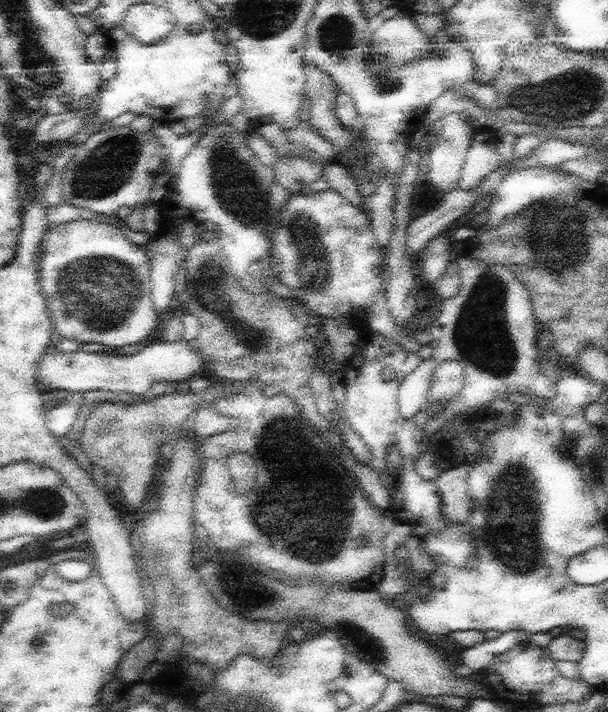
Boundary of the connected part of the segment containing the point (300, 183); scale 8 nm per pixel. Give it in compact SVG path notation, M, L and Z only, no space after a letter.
M282 156L275 162L275 177L292 194L302 193L309 185L321 178L322 161L305 156Z

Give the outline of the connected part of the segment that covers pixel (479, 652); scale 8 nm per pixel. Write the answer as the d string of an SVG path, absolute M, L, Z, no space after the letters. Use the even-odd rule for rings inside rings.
M509 630L503 632L500 638L486 641L483 640L476 646L467 648L462 655L462 664L466 665L473 673L483 673L496 656L504 654L507 650L514 648L520 642L528 641L530 632L526 630Z

